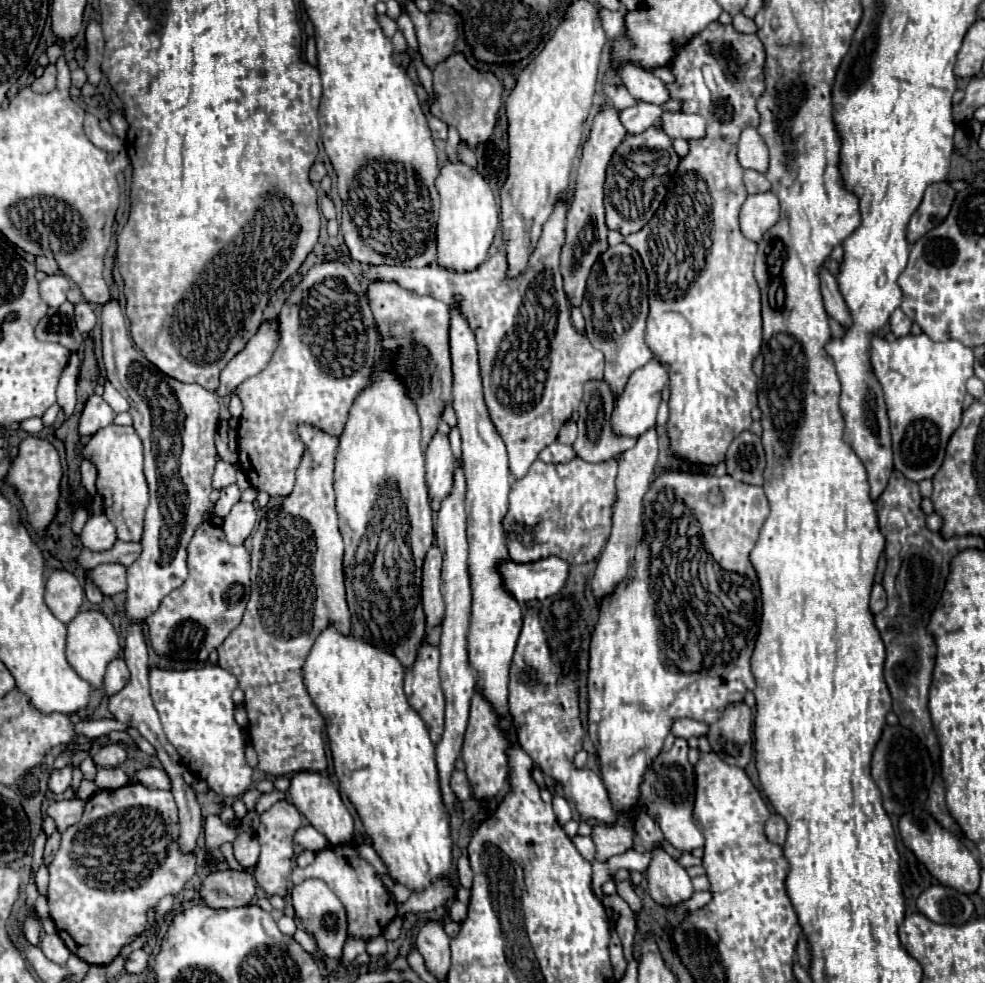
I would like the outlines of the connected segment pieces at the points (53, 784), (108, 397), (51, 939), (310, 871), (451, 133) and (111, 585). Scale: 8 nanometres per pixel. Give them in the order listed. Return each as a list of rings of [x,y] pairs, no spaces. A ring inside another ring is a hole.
[[[69,766],[51,772],[51,776],[49,776],[49,790],[53,794],[63,794],[69,786],[71,786],[71,768]]]
[[[105,382],[105,394],[103,394],[103,398],[105,398],[105,402],[107,402],[115,412],[125,412],[125,410],[129,410],[129,402],[127,402],[109,382]]]
[[[45,934],[45,936],[41,938],[41,948],[43,948],[43,954],[45,954],[51,962],[57,962],[57,964],[67,962],[67,958],[69,958],[69,954],[71,954],[59,934]]]
[[[355,838],[349,844],[327,846],[327,848],[319,850],[315,856],[315,862],[311,866],[293,868],[291,882],[301,884],[307,878],[325,880],[327,886],[335,892],[335,896],[343,902],[343,906],[347,910],[349,934],[355,938],[369,940],[369,938],[377,938],[387,928],[387,924],[397,916],[397,902],[391,898],[391,894],[387,892],[387,888],[379,880],[375,868],[371,864],[367,864],[365,860],[361,860],[361,856],[357,852],[359,842],[361,840]]]
[[[448,126],[448,138],[446,140],[446,148],[447,150],[447,158],[449,158],[449,162],[457,162],[457,151],[456,147],[458,147],[461,138],[458,134],[458,131],[451,126]]]
[[[101,564],[95,570],[87,572],[93,578],[95,586],[105,594],[113,596],[127,588],[127,568],[123,564]]]

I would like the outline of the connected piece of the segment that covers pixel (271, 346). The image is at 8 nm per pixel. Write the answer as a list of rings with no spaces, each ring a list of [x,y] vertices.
[[[277,318],[265,320],[259,326],[259,330],[251,336],[247,346],[225,366],[225,370],[221,372],[221,384],[219,384],[217,392],[221,396],[227,396],[245,378],[259,374],[269,364],[279,338],[281,338],[279,320]]]

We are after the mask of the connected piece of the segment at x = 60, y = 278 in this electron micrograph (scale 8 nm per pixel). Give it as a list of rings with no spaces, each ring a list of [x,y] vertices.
[[[53,274],[47,276],[41,284],[39,284],[39,294],[45,300],[47,306],[61,306],[67,298],[67,290],[69,290],[69,280],[63,274]]]

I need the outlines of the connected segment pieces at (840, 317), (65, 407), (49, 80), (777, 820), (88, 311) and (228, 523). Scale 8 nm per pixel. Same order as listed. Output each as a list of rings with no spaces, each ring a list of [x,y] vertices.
[[[827,268],[819,270],[819,280],[821,280],[821,296],[823,296],[823,304],[829,316],[833,316],[841,326],[849,326],[851,324],[851,316],[849,310],[843,302],[843,296],[837,288],[837,280],[833,278],[833,274]]]
[[[71,356],[67,368],[61,374],[59,380],[59,388],[57,388],[57,404],[61,406],[61,410],[65,412],[65,416],[71,416],[75,410],[75,402],[77,402],[77,376],[79,376],[79,366],[81,360],[79,356]]]
[[[47,66],[45,68],[45,74],[41,76],[41,80],[37,80],[39,84],[31,84],[31,90],[39,92],[39,94],[47,94],[55,88],[55,66]]]
[[[771,814],[771,818],[765,824],[765,834],[767,834],[767,838],[773,844],[783,846],[785,836],[787,836],[787,824],[785,824],[785,820],[779,814]]]
[[[81,302],[75,306],[75,322],[77,322],[77,328],[81,334],[87,334],[93,330],[95,326],[95,312],[93,308],[87,304],[87,302]]]
[[[237,502],[223,522],[223,532],[227,536],[227,542],[233,546],[243,544],[245,538],[253,532],[255,522],[257,522],[257,512],[253,504]]]

